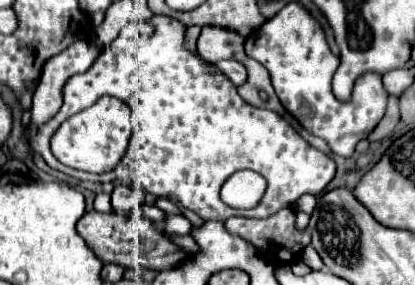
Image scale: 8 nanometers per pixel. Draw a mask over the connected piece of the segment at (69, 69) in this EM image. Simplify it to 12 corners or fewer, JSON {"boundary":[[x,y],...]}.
{"boundary":[[78,39],[50,57],[32,99],[32,125],[62,105],[66,77],[84,73],[100,47]]}

